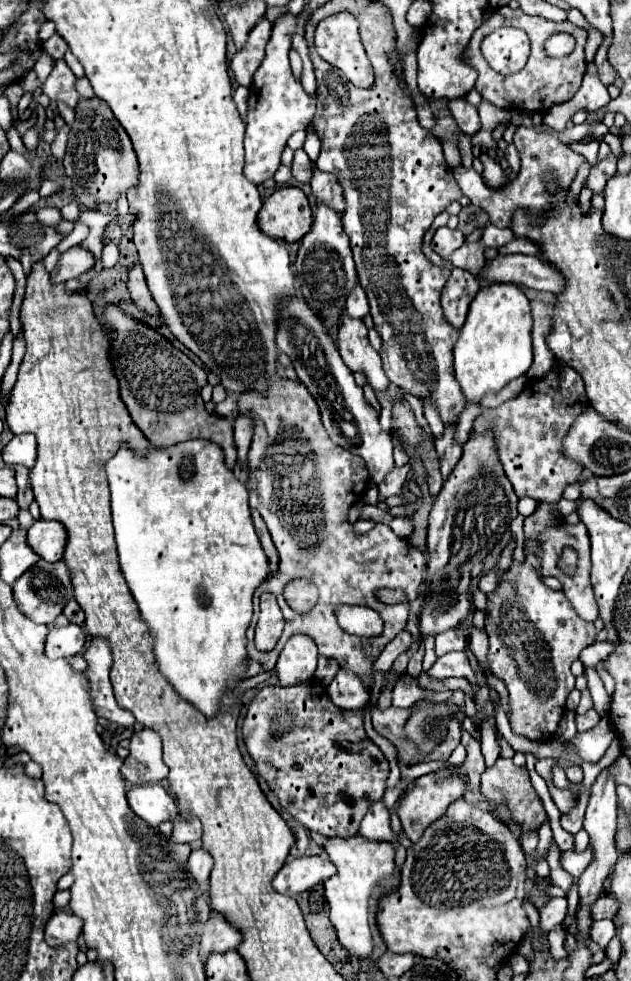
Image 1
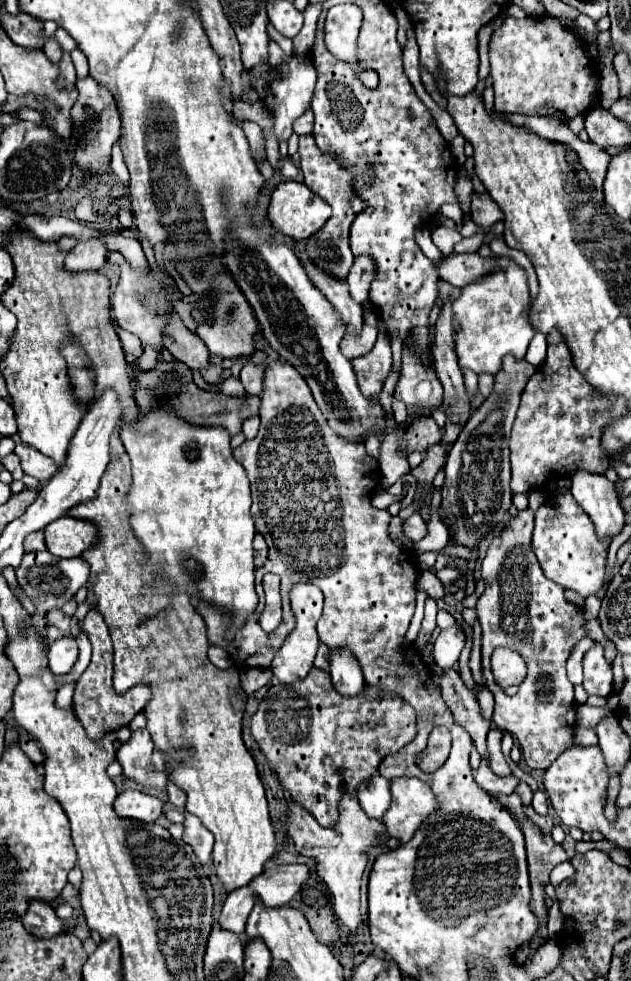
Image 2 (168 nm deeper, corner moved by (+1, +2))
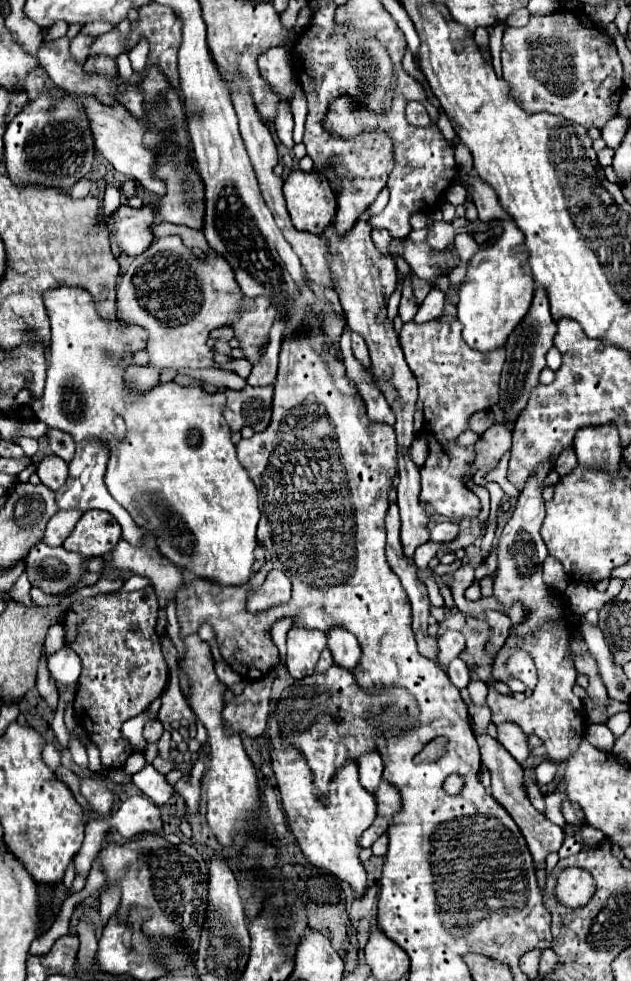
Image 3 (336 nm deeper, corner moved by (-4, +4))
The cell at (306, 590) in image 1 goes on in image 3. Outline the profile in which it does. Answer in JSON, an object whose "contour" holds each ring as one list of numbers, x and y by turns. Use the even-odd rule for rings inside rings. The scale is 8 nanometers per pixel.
{"contour":[[293,625,287,633,287,655,285,655,285,665,289,673,295,679,311,675,325,645,327,645,325,633]]}

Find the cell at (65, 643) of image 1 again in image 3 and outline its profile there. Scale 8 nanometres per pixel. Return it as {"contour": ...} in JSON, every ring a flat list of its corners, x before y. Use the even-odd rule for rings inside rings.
{"contour":[[63,647,47,657,47,669,51,673,51,679,55,681,55,687,67,687,71,683,77,683,81,675,81,659,69,647]]}

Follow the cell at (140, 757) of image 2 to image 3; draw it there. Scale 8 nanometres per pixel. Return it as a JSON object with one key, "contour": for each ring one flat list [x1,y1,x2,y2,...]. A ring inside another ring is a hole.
{"contour":[[149,721,145,723,145,741,147,743,157,743,163,735,163,725,161,721]]}

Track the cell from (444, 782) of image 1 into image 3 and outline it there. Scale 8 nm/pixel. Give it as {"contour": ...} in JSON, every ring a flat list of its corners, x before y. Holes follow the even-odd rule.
{"contour":[[381,781,381,787,377,787,375,791,375,801,377,801,377,817,371,823,371,827,361,835,359,839,359,847,371,847,383,833,387,833,393,815,397,813,397,809,401,809,401,797,397,793,397,789,393,785,389,785,387,781]]}

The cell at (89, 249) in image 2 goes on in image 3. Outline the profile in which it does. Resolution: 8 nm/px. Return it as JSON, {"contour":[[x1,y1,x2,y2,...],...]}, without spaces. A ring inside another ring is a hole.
{"contour":[[127,205,119,207,119,211,107,219,107,225,111,231,115,231,121,253,127,255,139,255,147,251,155,239,151,233,151,227,155,225,155,211,151,205,145,205,141,209]]}

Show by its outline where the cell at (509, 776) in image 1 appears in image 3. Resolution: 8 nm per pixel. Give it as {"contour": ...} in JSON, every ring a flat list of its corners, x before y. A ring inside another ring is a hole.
{"contour":[[505,721,505,723,497,725,497,735,499,735,499,743,517,759,517,763,523,765,529,757,527,735,523,733,523,729,517,723]]}

